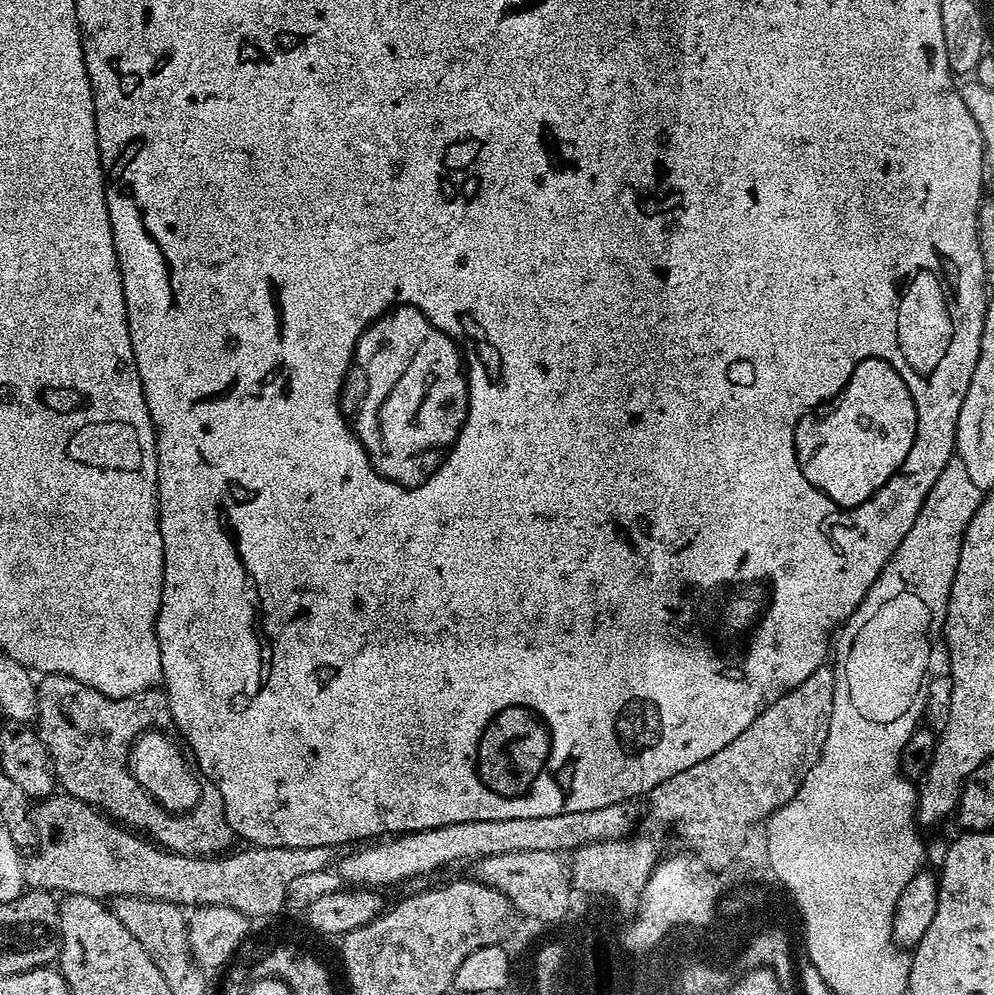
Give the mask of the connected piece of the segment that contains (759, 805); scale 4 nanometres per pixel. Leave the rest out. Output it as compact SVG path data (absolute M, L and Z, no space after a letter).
M824 663L818 666L818 670L814 670L814 674L810 674L810 678L806 678L806 682L802 682L794 690L790 690L786 694L782 694L782 698L778 698L778 702L774 702L766 710L762 710L762 714L758 714L758 718L754 718L754 722L750 722L750 726L746 726L746 730L742 730L742 734L738 734L738 738L734 738L734 742L729 742L727 746L722 746L722 750L718 750L718 754L710 754L710 758L706 758L706 762L697 762L696 765L690 766L690 770L682 770L682 774L674 774L674 778L670 778L666 782L659 784L656 789L650 793L650 801L648 812L652 815L652 820L656 824L669 824L678 835L684 840L692 840L690 842L692 848L698 850L730 850L731 848L739 848L745 843L744 840L748 836L748 831L755 826L756 823L767 821L773 812L778 811L782 806L786 806L790 802L790 798L794 798L794 794L798 794L798 790L804 784L809 772L812 771L817 760L820 758L820 751L826 742L826 734L830 730L830 714L834 710L834 698L838 694L836 688L836 680L838 684L838 672L831 668L831 663Z

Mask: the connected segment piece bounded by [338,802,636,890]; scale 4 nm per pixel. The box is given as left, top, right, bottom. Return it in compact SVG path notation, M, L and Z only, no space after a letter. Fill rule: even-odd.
M631 803L611 804L610 806L602 806L598 810L582 810L581 812L567 812L566 814L550 814L550 818L490 818L489 820L471 820L470 822L454 822L450 826L438 826L437 828L427 828L421 832L405 832L403 834L393 835L391 838L381 839L379 842L368 842L357 852L352 852L349 856L341 855L338 860L338 868L340 864L340 876L348 886L363 886L373 890L384 890L387 884L400 884L403 880L412 880L415 876L428 876L431 872L436 872L439 868L444 868L447 864L456 864L459 860L468 860L467 862L475 862L481 856L493 856L494 854L518 854L526 850L546 850L557 854L568 854L573 850L586 846L587 844L601 844L603 840L622 840L633 835L632 823L636 820L636 812L632 809Z

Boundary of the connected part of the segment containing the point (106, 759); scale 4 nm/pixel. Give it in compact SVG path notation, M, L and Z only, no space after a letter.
M48 674L39 681L38 714L34 728L51 757L55 779L67 795L98 806L113 821L131 826L137 833L147 834L167 851L183 856L215 856L231 849L234 841L218 786L210 782L201 783L200 800L192 810L173 814L160 807L145 792L129 769L132 745L141 733L172 727L168 693L159 687L149 688L136 696L111 700L69 676Z

